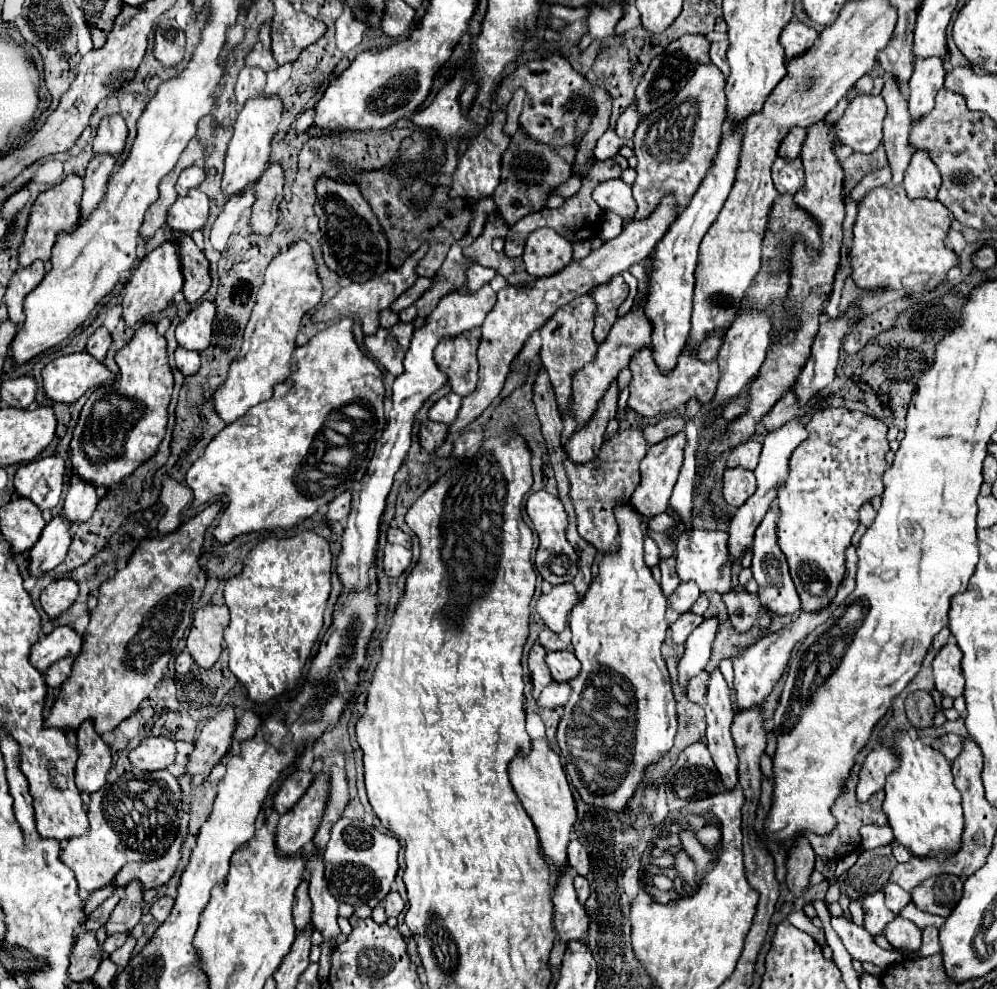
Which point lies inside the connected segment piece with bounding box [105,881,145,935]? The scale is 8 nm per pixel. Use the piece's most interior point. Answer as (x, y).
(126, 915)

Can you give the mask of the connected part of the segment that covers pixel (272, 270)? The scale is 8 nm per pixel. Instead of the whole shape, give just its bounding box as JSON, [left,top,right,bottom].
[213,241,321,423]

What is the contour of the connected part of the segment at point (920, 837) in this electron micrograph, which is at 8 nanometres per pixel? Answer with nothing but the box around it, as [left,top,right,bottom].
[882,731,965,857]

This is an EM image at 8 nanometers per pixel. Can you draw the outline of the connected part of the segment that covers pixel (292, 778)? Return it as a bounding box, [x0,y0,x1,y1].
[273,771,315,815]

